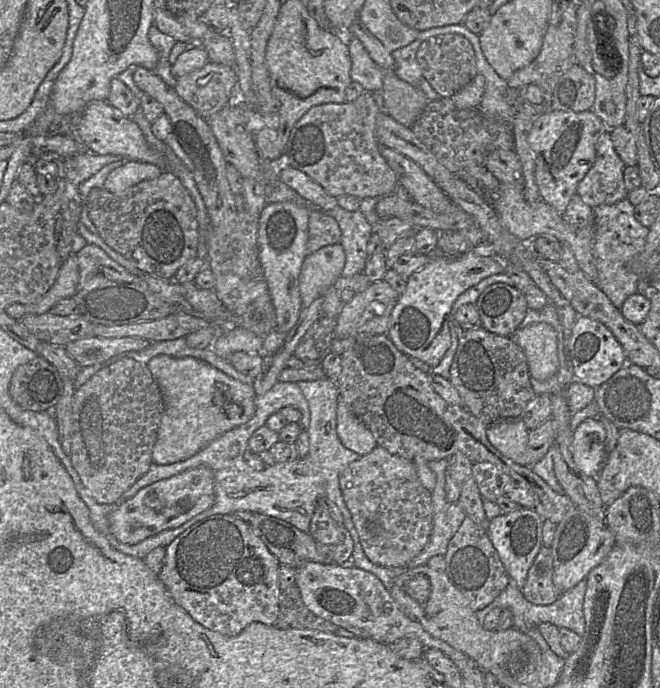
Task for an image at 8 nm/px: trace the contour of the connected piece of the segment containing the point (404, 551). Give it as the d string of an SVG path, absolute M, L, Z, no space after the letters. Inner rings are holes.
M376 446L339 473L339 485L363 551L371 562L401 567L423 550L433 528L433 508L430 491L421 484L412 461Z

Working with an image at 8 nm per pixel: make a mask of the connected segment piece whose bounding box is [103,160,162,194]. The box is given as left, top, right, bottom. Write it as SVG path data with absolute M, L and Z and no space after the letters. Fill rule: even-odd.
M130 160L108 174L103 188L110 193L120 194L141 181L158 177L161 173L162 170L153 164Z

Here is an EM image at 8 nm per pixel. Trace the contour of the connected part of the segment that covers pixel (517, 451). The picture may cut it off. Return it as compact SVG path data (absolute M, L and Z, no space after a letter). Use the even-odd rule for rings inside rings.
M521 418L504 419L487 427L489 442L515 463L527 466L529 430Z

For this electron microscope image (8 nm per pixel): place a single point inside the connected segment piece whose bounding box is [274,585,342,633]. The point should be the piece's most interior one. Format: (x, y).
(293, 614)

